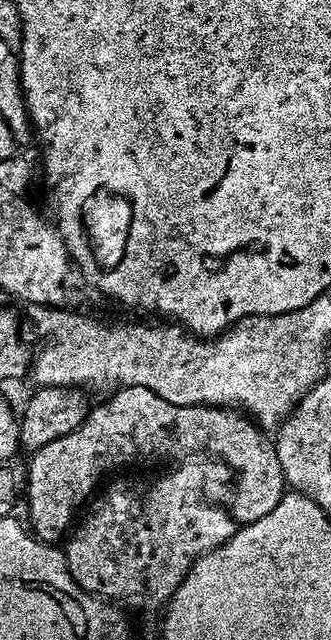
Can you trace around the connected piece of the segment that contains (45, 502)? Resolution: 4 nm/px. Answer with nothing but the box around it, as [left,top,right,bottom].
[27,386,285,541]

